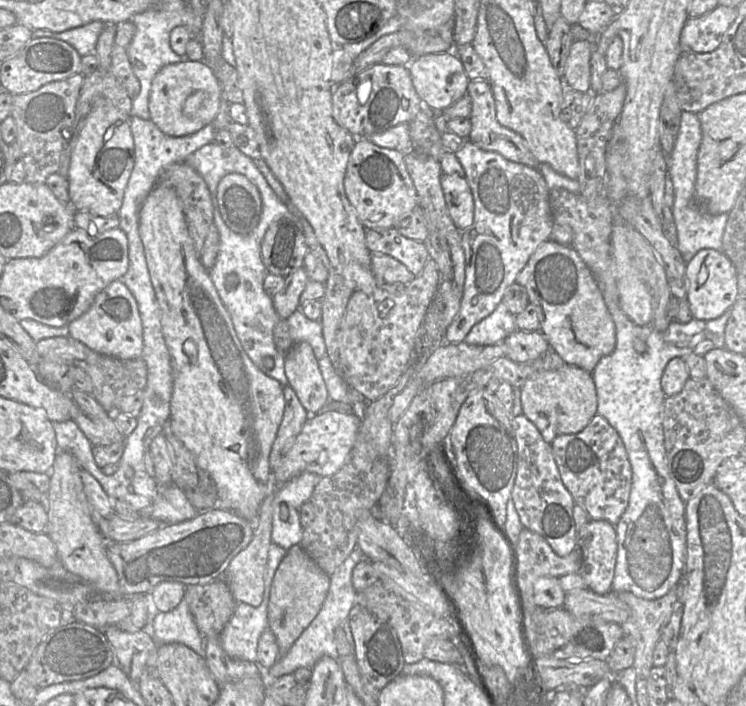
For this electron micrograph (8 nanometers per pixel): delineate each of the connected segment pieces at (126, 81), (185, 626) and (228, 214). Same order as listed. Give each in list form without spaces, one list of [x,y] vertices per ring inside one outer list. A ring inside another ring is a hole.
[[[131,21],[120,22],[114,25],[114,47],[111,55],[111,64],[109,68],[100,68],[99,66],[89,75],[84,76],[80,90],[79,99],[76,106],[74,120],[69,130],[65,130],[65,144],[60,158],[60,167],[58,173],[67,177],[71,152],[75,146],[77,137],[90,112],[95,108],[99,100],[109,100],[125,115],[130,115],[132,107],[132,98],[139,90],[139,80],[133,73],[131,63],[127,55],[127,48],[135,33],[135,26]]]
[[[186,592],[174,609],[158,613],[147,630],[159,645],[179,643],[204,655],[203,636],[194,622]]]
[[[229,173],[213,192],[216,214],[231,231],[246,235],[257,225],[262,208],[258,188],[245,176]]]

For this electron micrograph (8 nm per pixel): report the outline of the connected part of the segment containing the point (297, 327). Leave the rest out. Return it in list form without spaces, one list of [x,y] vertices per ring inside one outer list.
[[[300,309],[287,318],[290,336],[295,343],[310,344],[318,359],[326,357],[326,346],[322,335],[322,326],[319,320],[307,318]]]

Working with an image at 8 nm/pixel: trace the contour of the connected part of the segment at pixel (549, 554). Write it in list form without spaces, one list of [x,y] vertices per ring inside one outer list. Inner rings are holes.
[[[523,529],[518,542],[514,544],[517,556],[517,579],[522,591],[524,611],[537,608],[533,602],[533,583],[538,578],[559,578],[578,573],[582,554],[577,547],[567,557],[557,555],[547,541],[539,534]]]

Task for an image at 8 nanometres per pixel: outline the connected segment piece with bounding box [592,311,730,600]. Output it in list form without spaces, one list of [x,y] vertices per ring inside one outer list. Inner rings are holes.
[[[727,311],[721,317],[710,319],[710,320],[692,319],[687,323],[672,321],[668,326],[668,328],[664,331],[658,331],[655,328],[651,327],[651,331],[647,335],[646,339],[642,342],[638,341],[637,337],[633,334],[632,330],[627,330],[626,328],[618,329],[618,326],[615,320],[613,319],[615,323],[615,329],[616,329],[615,349],[613,350],[612,353],[602,357],[592,372],[592,377],[595,382],[597,397],[598,397],[597,415],[604,417],[609,422],[609,424],[618,432],[621,440],[623,441],[625,449],[627,451],[628,459],[632,468],[632,485],[631,485],[629,503],[625,512],[621,516],[620,520],[615,525],[616,532],[617,532],[618,550],[617,550],[617,559],[616,559],[614,578],[613,578],[612,587],[611,587],[611,593],[618,594],[620,592],[631,592],[632,594],[634,594],[639,598],[643,598],[646,600],[656,600],[664,597],[670,591],[675,589],[675,587],[678,585],[683,575],[683,569],[684,569],[685,560],[686,560],[686,540],[687,540],[686,519],[685,519],[686,502],[680,497],[678,490],[676,488],[676,485],[670,475],[670,471],[668,467],[668,461],[667,461],[665,443],[664,443],[664,431],[663,431],[665,394],[661,388],[661,378],[667,363],[673,358],[687,356],[689,352],[688,347],[690,346],[694,346],[700,343],[698,347],[694,350],[694,353],[698,355],[704,355],[705,353],[707,353],[712,349],[724,348],[724,330],[729,316],[730,316],[730,311]]]

